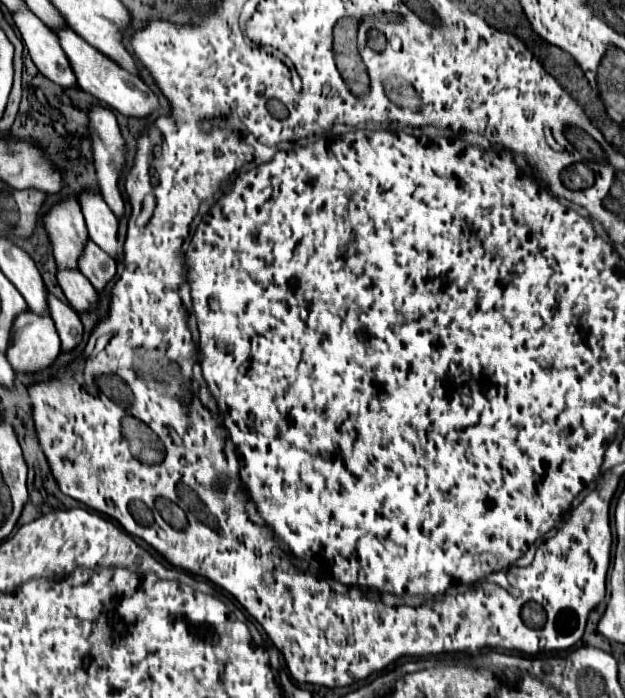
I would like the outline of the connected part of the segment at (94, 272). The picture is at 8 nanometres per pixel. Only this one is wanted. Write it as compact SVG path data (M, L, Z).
M87 241L85 253L83 253L81 261L79 261L79 269L91 281L95 291L99 291L99 293L103 293L107 283L117 273L115 261L105 251L101 251L93 241Z

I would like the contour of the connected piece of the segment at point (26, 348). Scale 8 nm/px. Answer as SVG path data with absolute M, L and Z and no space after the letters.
M31 311L21 313L11 331L11 345L7 359L15 373L39 373L49 369L61 353L59 335L49 315L35 315Z

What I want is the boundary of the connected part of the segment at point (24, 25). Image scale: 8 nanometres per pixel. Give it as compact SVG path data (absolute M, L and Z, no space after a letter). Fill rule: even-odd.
M31 11L15 13L13 21L37 69L53 83L65 89L75 89L77 81L73 69L69 67L69 59L65 59L65 51L61 51L61 43L53 39L53 31Z

